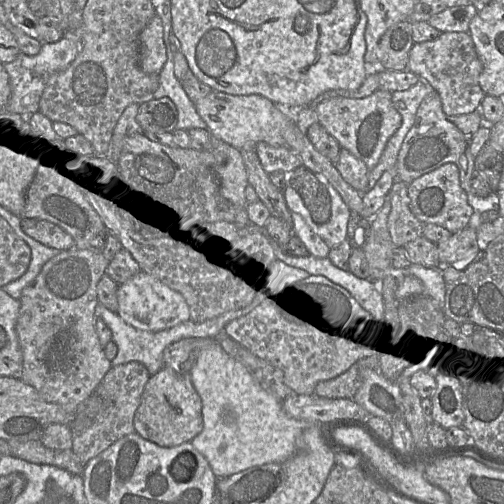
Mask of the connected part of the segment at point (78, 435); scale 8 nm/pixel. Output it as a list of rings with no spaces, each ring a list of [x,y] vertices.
[[[131,361],[113,366],[103,377],[101,384],[110,393],[112,406],[106,417],[96,421],[83,432],[74,432],[72,451],[83,465],[99,455],[117,440],[135,432],[134,416],[141,402],[144,387],[151,375],[140,362]]]

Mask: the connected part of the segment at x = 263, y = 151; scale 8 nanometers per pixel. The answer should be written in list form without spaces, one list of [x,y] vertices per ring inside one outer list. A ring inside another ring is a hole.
[[[259,142],[255,151],[264,171],[269,175],[275,171],[291,172],[303,166],[301,159],[287,147],[274,147]]]

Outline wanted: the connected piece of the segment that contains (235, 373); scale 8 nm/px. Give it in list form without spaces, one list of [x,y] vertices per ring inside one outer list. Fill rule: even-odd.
[[[218,340],[199,351],[189,374],[202,401],[203,418],[202,431],[190,442],[205,457],[218,479],[254,466],[286,461],[295,453],[301,433],[308,427],[323,424],[289,416],[283,409],[283,401],[265,391],[243,363],[224,351]]]

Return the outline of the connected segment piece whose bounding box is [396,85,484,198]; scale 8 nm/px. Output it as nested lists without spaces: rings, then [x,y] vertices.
[[[428,85],[428,94],[420,103],[415,120],[401,145],[397,162],[397,181],[410,184],[415,179],[427,174],[440,166],[453,163],[459,171],[460,185],[468,195],[473,195],[471,175],[475,170],[474,159],[470,146],[474,134],[484,124],[480,109],[472,113],[448,116],[442,109],[439,94]]]

